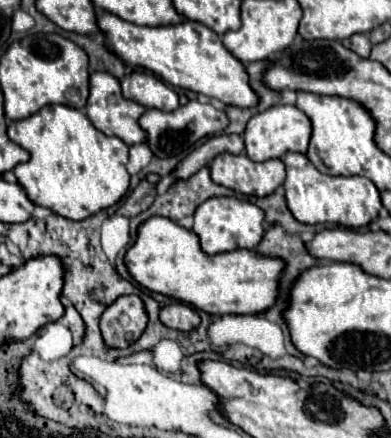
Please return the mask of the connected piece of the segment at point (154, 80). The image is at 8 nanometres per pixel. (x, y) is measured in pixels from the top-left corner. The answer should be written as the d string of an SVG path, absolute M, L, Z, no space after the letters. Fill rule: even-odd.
M131 72L121 81L123 97L143 104L145 108L159 108L165 112L179 108L179 98L171 86L149 72Z

